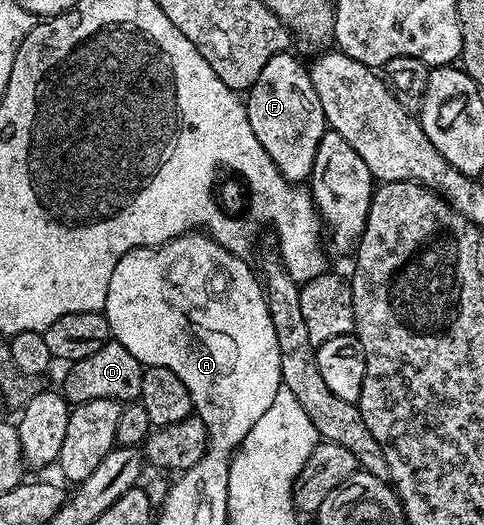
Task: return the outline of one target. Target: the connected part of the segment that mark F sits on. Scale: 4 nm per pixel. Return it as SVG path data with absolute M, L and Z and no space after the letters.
M287 50L268 58L264 70L260 70L260 78L256 78L254 85L244 96L248 122L252 126L252 134L264 146L268 157L279 168L284 179L293 182L309 181L312 162L316 158L316 146L320 146L320 138L328 130L324 106L320 106L320 98L316 94L316 86L312 86L310 69L297 60L299 57L293 51Z

